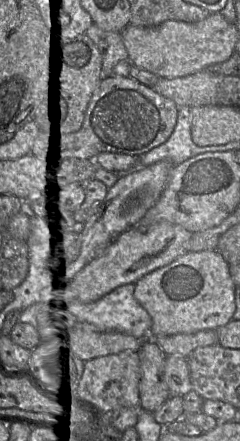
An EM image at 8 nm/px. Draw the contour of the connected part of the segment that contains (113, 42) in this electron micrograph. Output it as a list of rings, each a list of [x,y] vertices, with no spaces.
[[[92,24],[86,35],[94,42],[102,57],[102,78],[113,75],[113,69],[120,61],[128,59],[128,52],[120,32],[110,32]]]

